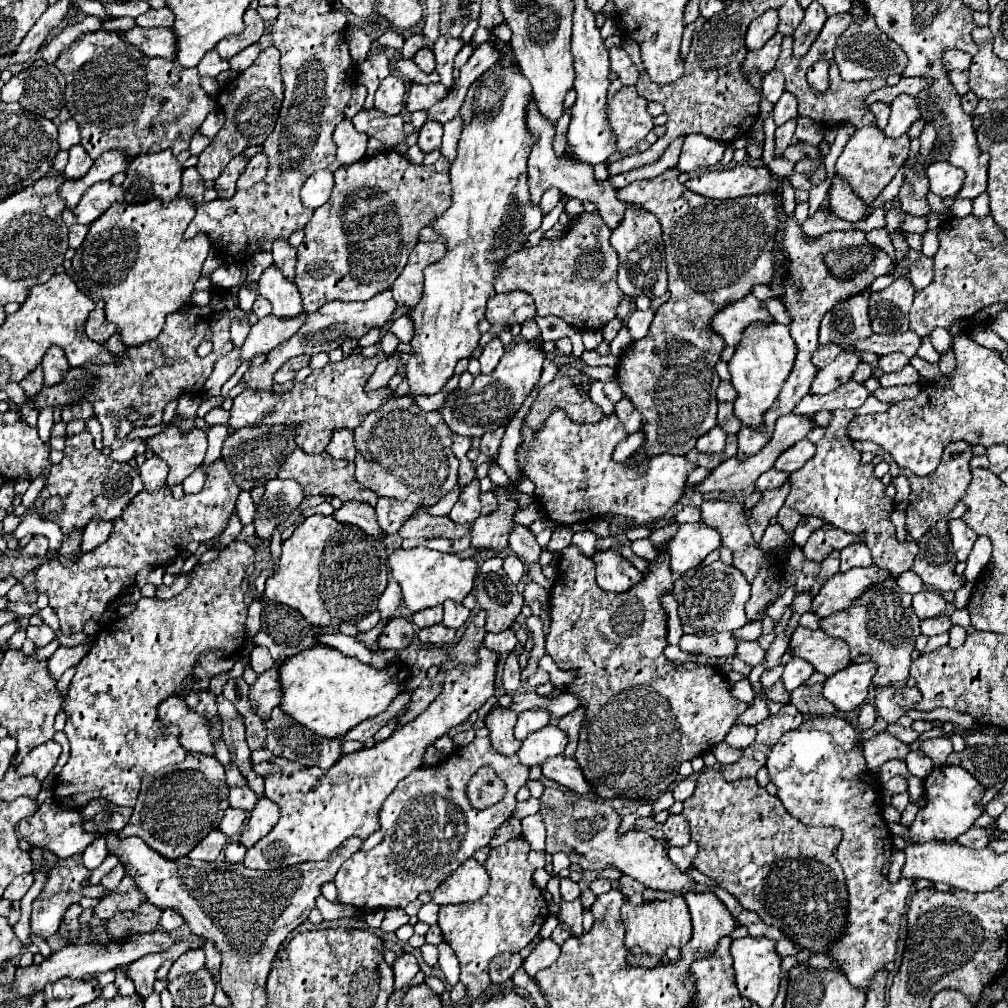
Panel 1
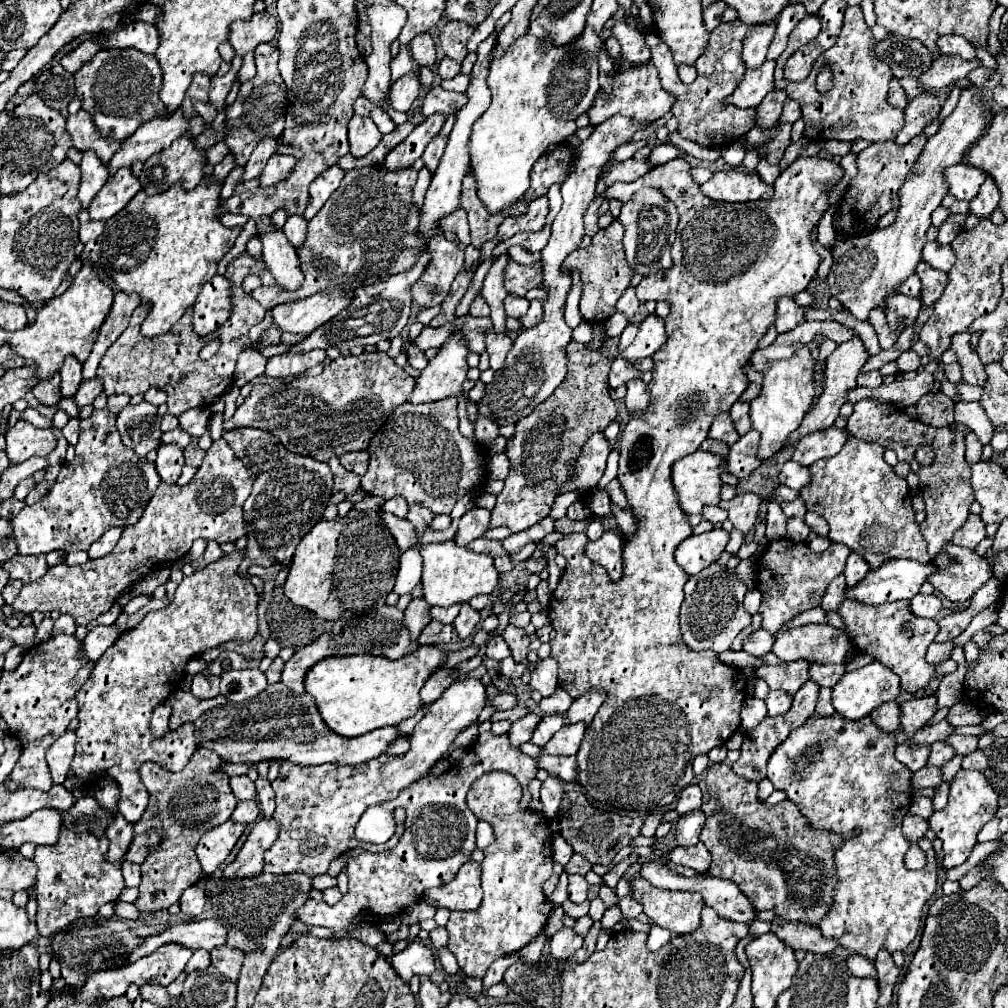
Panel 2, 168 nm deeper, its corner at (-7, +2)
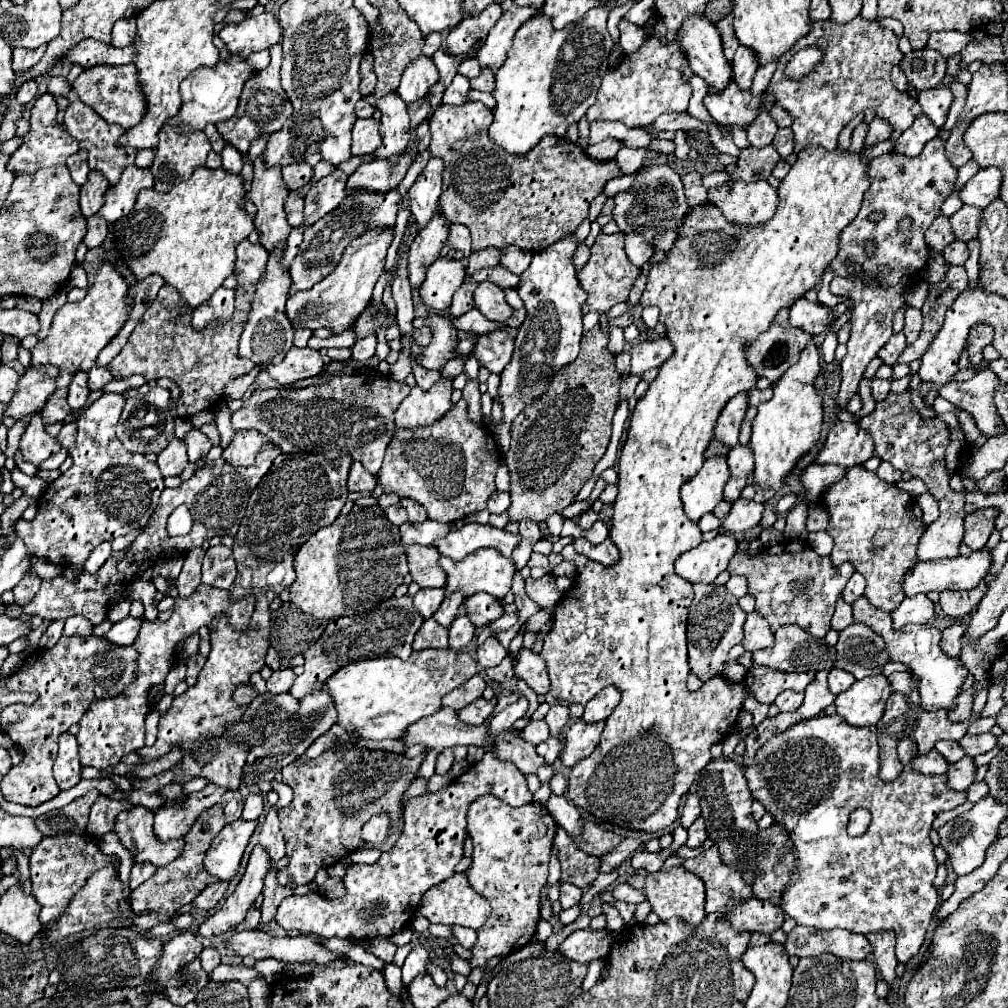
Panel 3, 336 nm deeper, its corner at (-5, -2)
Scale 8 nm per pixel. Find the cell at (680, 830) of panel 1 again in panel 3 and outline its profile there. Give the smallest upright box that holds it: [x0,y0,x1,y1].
[687,818,707,848]

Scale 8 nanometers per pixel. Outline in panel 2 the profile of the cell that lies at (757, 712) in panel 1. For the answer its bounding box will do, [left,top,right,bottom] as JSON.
[765,690,793,716]

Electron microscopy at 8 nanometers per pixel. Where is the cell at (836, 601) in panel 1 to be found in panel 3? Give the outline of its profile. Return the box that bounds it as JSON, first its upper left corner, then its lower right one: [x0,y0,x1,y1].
[903,550,991,596]

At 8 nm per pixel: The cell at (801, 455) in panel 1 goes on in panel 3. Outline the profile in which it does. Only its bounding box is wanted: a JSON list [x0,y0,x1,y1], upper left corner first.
[815,422,875,468]

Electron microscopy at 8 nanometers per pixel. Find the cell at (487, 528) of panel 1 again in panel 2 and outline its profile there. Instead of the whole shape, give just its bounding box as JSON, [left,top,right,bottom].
[491,342,617,532]

